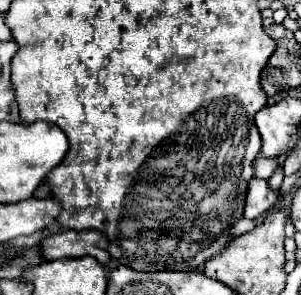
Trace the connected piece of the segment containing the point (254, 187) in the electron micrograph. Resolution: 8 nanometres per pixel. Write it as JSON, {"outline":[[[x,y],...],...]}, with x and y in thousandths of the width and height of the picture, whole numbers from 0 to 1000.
{"outline":[[[847,603],[827,617],[821,685],[814,685],[814,739],[854,739],[867,725],[900,719],[920,698],[927,644],[907,644],[887,610]]]}

